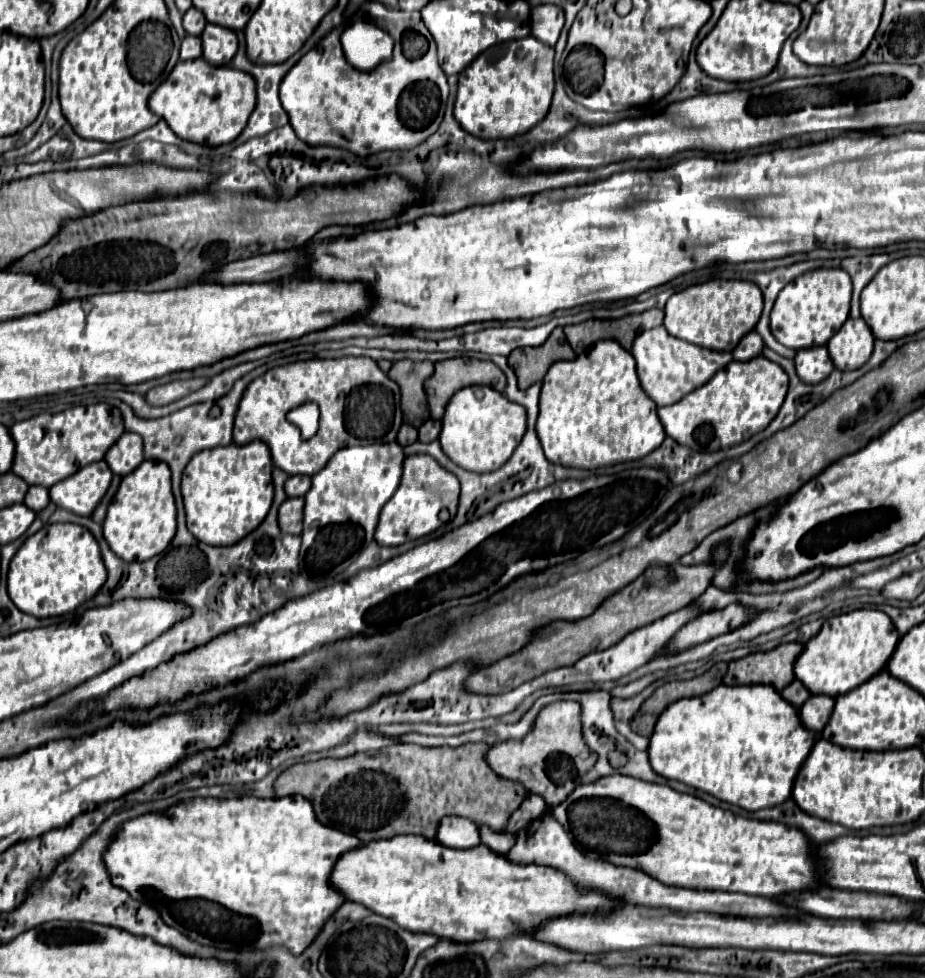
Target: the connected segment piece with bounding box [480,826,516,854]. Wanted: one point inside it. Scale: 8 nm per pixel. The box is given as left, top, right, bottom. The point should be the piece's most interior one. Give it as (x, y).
(496, 840)

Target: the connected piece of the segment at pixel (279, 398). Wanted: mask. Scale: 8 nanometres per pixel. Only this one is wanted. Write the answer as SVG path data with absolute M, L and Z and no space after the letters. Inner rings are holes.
M340 358L340 360L304 360L268 370L264 376L256 378L244 398L240 400L236 420L234 420L234 444L248 444L252 440L262 440L270 446L274 466L286 474L306 474L314 476L320 472L328 460L348 444L350 434L364 444L372 442L394 442L402 426L400 408L400 388L392 382L374 360L370 358ZM348 396L348 400L346 400ZM306 402L316 402L320 408L320 428L318 432L302 440L300 430L286 420L286 414ZM346 404L346 412L344 412Z

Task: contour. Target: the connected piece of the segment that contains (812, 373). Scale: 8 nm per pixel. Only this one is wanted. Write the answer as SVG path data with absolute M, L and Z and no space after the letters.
M826 346L798 350L794 362L796 362L796 372L798 372L800 380L806 384L818 384L824 378L828 378L830 372L834 370Z

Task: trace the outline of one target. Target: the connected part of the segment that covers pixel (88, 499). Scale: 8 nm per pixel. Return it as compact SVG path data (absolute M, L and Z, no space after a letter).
M106 460L94 462L78 470L64 482L50 488L50 498L58 508L80 516L92 516L100 500L104 498L112 480L112 470Z

